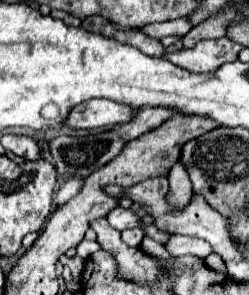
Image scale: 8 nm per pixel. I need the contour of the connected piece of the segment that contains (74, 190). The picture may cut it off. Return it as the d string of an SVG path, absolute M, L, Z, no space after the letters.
M79 176L67 178L67 180L61 184L61 188L57 190L55 204L57 204L57 206L65 206L71 198L75 198L75 196L79 194L79 190L83 188L83 184L85 184L85 178L79 178Z

